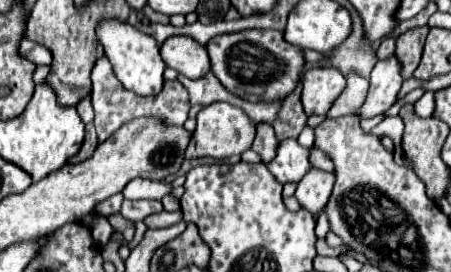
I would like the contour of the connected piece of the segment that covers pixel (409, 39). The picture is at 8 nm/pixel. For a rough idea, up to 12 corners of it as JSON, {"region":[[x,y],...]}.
{"region":[[428,27],[408,29],[396,39],[394,55],[402,79],[418,67]]}

